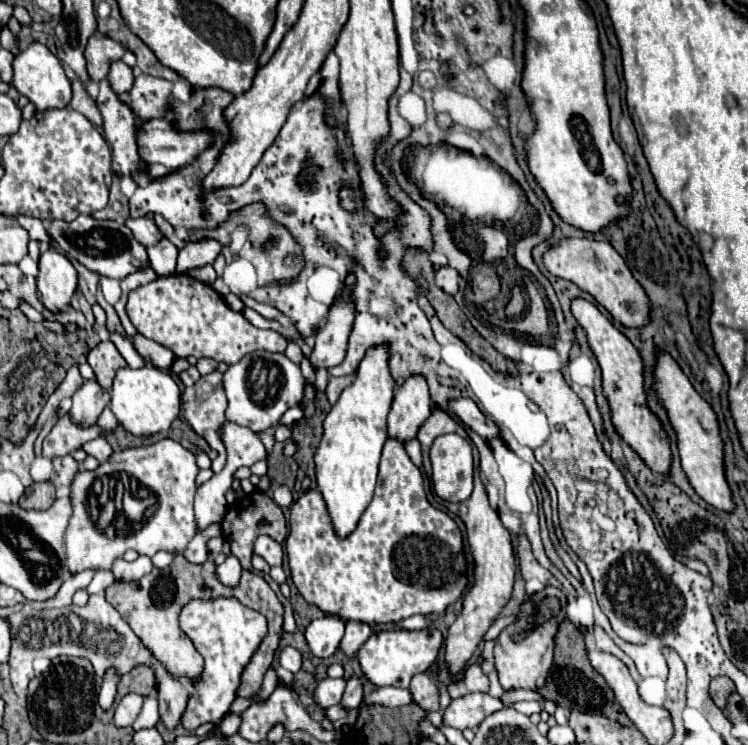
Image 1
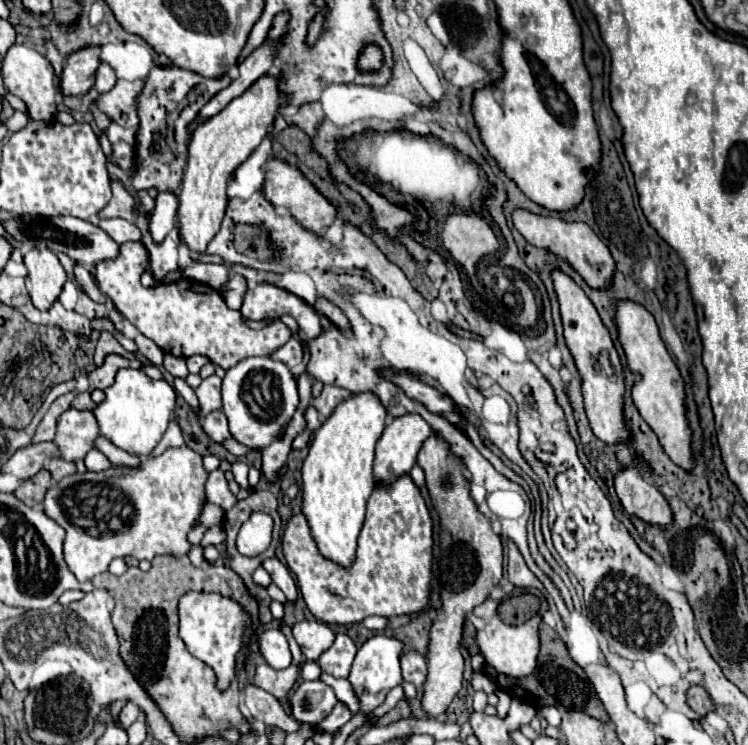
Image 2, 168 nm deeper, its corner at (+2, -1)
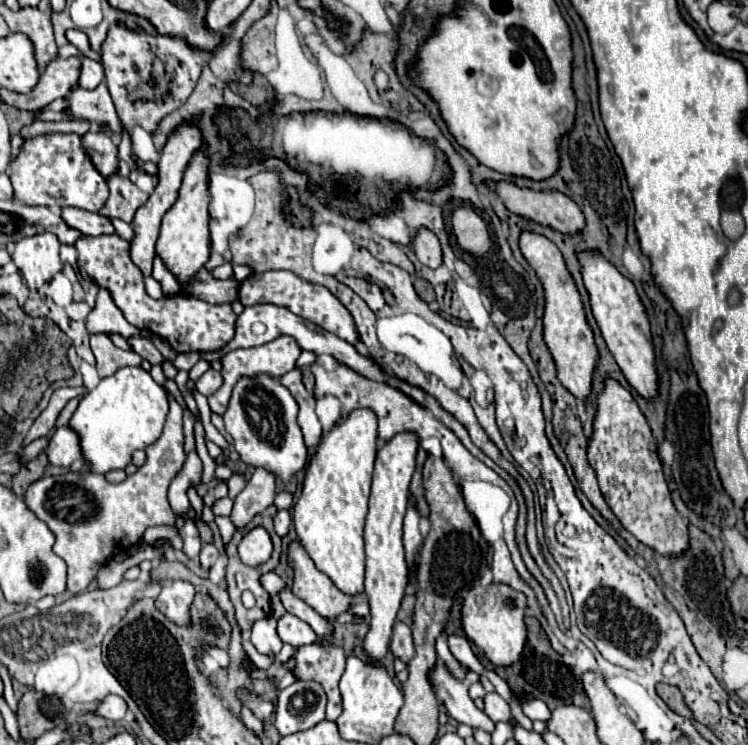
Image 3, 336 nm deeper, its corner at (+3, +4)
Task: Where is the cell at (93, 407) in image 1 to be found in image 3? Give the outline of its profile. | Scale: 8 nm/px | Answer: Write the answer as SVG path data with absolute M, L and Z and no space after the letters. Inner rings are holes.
M57 427L47 449L45 449L49 463L59 465L59 467L71 467L75 461L83 457L81 453L81 437L69 427Z

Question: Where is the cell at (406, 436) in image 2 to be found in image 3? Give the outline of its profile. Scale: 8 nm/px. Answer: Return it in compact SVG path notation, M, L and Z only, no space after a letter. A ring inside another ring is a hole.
M403 431L393 435L387 443L383 443L377 451L371 497L369 497L369 513L365 523L365 593L371 605L371 629L365 637L365 651L369 661L381 661L387 653L387 645L391 639L391 629L405 595L405 587L409 583L409 565L405 559L403 547L403 517L407 509L409 485L417 467L417 451L419 437L413 431Z

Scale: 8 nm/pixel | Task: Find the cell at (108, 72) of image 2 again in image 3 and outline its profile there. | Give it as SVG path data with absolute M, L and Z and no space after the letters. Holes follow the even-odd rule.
M83 57L83 65L81 65L81 77L79 77L79 85L85 89L95 89L101 81L105 79L105 69L99 61L93 61L89 57Z

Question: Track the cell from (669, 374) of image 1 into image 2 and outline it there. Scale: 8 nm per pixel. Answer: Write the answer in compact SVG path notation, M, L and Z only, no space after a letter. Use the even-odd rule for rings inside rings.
M618 300L614 322L618 330L618 340L624 348L626 364L630 372L634 372L636 378L640 378L632 386L634 406L638 408L640 416L648 422L648 426L654 430L654 434L658 436L662 448L672 458L672 462L690 470L692 454L690 454L690 428L686 424L686 410L684 410L684 382L658 334L654 316L634 300Z

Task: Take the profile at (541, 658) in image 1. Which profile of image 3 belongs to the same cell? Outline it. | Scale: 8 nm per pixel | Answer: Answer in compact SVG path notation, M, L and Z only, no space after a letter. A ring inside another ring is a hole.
M493 583L489 587L473 587L465 601L463 601L463 629L469 641L473 641L483 653L485 657L493 663L493 665L503 665L509 667L513 663L519 661L525 643L527 643L527 627L525 627L525 609L527 609L527 601L525 597L521 597L515 589L509 589L509 585L505 583ZM505 599L513 599L515 607L509 609L505 605Z

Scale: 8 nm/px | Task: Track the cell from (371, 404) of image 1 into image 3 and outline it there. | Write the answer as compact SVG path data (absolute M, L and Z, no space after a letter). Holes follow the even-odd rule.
M355 409L331 431L321 435L319 447L311 457L301 497L293 507L293 523L299 541L319 571L327 573L345 593L361 593L365 579L363 527L367 497L377 453L377 415L371 409Z

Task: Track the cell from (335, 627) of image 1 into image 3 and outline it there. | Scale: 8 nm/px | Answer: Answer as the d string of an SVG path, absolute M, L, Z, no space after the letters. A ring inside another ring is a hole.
M289 613L279 619L277 633L279 633L283 643L289 643L293 647L303 647L303 645L317 641L315 631L305 621L301 621L301 619L297 619L295 615L289 615Z

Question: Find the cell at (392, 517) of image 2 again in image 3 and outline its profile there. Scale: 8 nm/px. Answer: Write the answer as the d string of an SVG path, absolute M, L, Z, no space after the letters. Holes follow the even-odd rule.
M293 539L287 545L287 561L295 573L293 593L303 599L309 607L313 607L321 617L335 619L337 615L349 611L353 601L359 597L339 591L329 579L329 575L315 567L313 559L299 543L299 539Z

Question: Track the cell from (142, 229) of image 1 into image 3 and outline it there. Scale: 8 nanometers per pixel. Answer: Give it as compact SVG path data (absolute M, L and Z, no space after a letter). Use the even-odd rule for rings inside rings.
M65 207L61 209L61 217L69 227L77 227L83 235L113 235L115 227L109 217L103 217L99 213L83 211L77 207Z

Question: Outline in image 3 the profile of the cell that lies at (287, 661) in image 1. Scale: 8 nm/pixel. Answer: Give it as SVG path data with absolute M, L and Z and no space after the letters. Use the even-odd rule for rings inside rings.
M265 617L265 619L257 621L253 625L253 631L251 631L251 643L255 645L255 649L259 653L263 653L267 657L279 655L279 651L283 647L283 641L277 635L277 619Z

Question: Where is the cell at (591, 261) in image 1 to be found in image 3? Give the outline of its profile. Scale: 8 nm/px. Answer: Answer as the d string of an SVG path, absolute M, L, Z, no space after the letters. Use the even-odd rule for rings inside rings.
M489 183L491 189L497 191L497 195L501 197L501 201L505 203L505 207L529 221L535 221L543 227L551 227L563 235L575 235L585 227L585 215L583 211L577 207L577 203L573 203L567 195L561 195L559 191L549 191L549 193L539 193L539 191L531 191L531 189L519 189L511 183Z

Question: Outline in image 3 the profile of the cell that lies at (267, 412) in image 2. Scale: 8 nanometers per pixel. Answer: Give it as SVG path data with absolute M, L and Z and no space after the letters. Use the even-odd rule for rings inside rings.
M257 373L255 377L239 377L229 407L223 415L225 433L233 439L235 451L247 465L265 467L275 477L289 481L307 463L307 447L303 433L297 425L299 405L287 387L279 383L279 377L269 373Z

